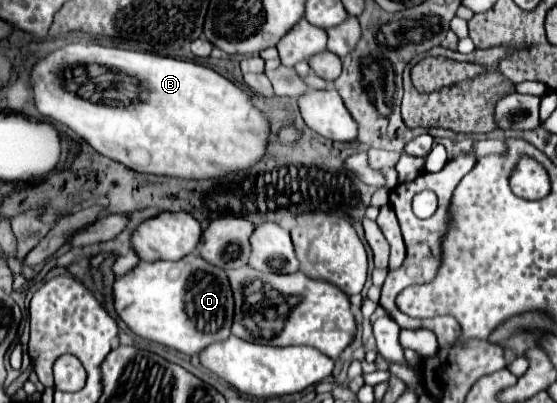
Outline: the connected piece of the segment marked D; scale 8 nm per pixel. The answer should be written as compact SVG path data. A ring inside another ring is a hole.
M190 253L178 261L138 263L112 285L114 309L128 329L148 341L166 345L180 353L196 355L206 345L230 335L234 299L226 273Z

